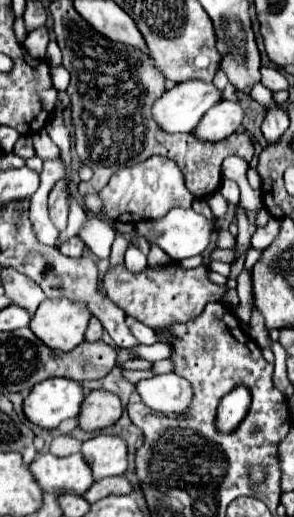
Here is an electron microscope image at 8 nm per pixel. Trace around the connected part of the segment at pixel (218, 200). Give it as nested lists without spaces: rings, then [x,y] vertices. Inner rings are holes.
[[[219,191],[208,196],[208,204],[210,204],[210,208],[212,208],[214,218],[220,218],[220,216],[226,214],[226,206],[228,206],[228,202],[224,202],[224,196],[222,196]]]

